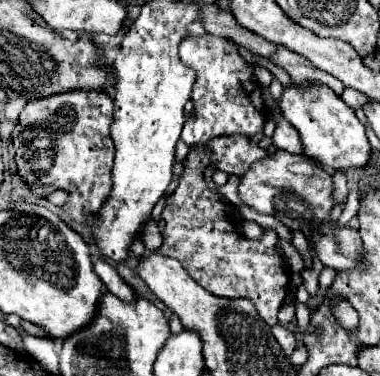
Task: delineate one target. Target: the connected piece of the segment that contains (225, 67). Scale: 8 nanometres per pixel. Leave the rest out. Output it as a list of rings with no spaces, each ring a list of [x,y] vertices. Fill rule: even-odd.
[[[211,34],[189,36],[183,38],[179,46],[179,58],[187,68],[195,72],[195,84],[191,92],[195,118],[187,120],[181,132],[181,140],[187,146],[207,142],[209,138],[223,134],[255,136],[263,130],[267,116],[263,114],[261,90],[253,78],[253,68],[233,42]]]

